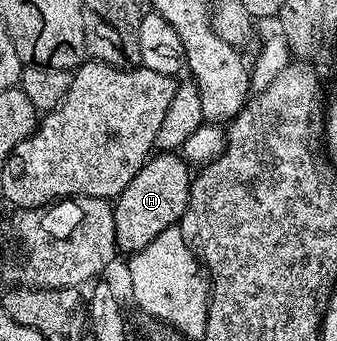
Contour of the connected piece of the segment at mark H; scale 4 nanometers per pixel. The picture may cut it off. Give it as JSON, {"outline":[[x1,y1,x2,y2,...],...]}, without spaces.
{"outline":[[157,151,145,162,145,166,127,183,127,187,115,199,115,239,122,254,137,253,155,235,176,226,183,211,187,211,191,184,190,162,173,151]]}

